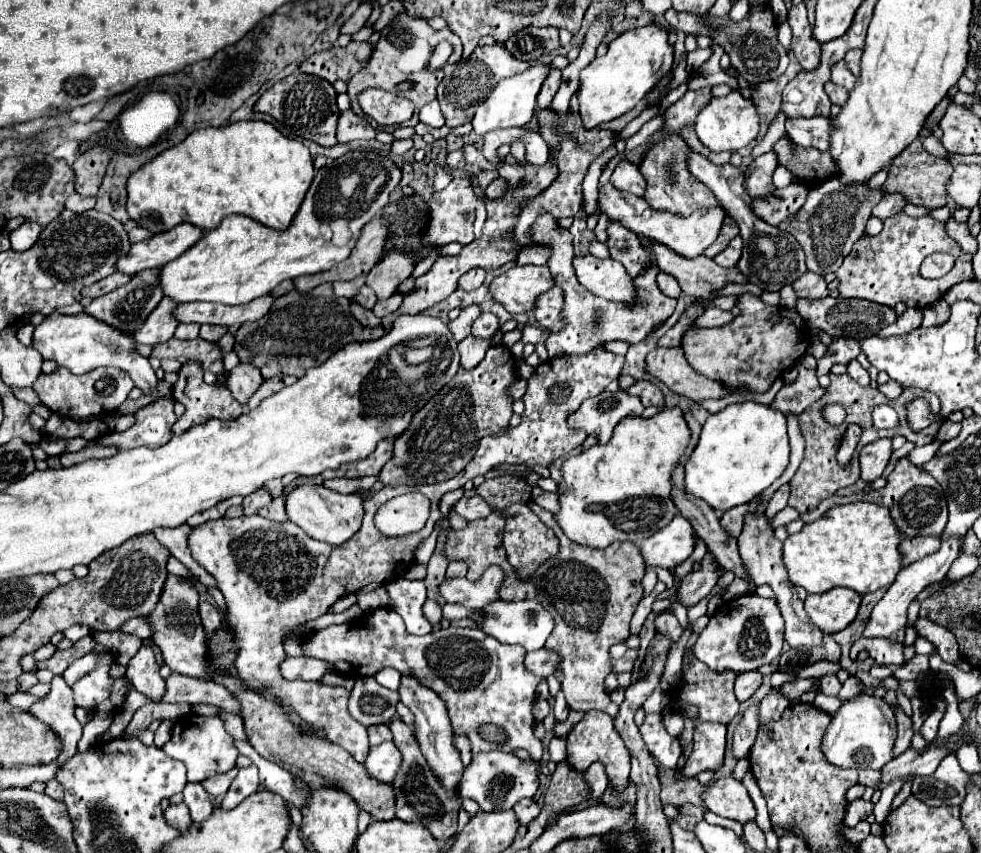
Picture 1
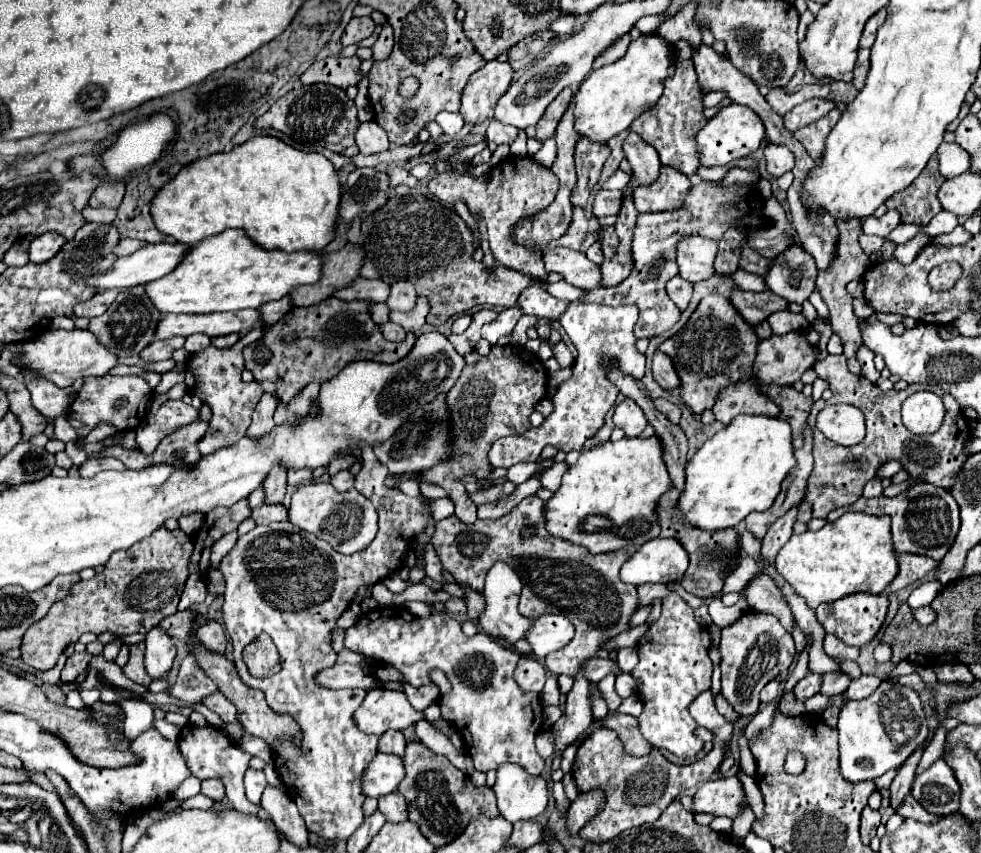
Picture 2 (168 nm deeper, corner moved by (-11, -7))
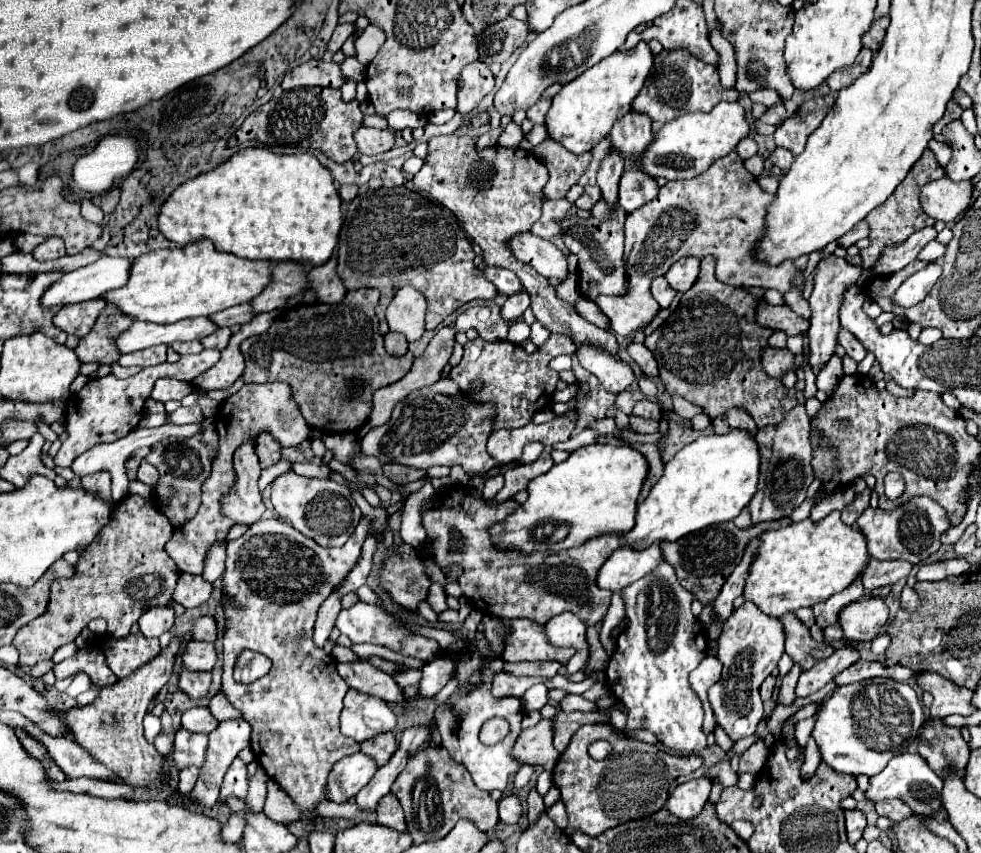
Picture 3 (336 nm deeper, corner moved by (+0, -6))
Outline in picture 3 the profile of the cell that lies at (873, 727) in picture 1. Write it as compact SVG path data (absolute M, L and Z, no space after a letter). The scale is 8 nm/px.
M875 677L837 687L819 707L811 735L819 745L823 761L827 761L837 773L873 777L885 769L889 759L909 751L917 741L917 731L923 721L923 705L907 683Z

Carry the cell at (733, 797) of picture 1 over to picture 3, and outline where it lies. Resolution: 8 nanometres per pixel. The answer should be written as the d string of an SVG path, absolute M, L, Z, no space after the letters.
M707 777L691 779L687 783L677 785L669 793L665 807L679 819L693 819L707 803L709 793L711 793L711 781Z

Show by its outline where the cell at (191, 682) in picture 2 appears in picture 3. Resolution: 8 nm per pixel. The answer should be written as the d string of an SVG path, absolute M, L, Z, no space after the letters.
M187 641L185 651L181 653L183 667L189 671L211 671L215 665L215 647L205 641Z

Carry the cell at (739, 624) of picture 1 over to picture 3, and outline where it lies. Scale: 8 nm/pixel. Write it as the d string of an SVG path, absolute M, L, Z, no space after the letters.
M745 601L723 625L723 633L717 639L717 659L723 663L721 679L709 689L709 703L713 707L717 725L727 731L733 741L755 733L757 723L763 717L763 701L759 687L767 675L773 673L777 661L785 653L785 633L781 621L765 615L755 603Z

